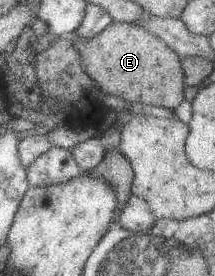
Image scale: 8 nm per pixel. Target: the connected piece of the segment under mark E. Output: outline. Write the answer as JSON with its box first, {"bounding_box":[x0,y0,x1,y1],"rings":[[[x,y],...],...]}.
{"bounding_box":[73,21,185,111],"rings":[[[114,21],[110,27],[94,36],[94,38],[84,38],[73,35],[74,46],[82,55],[82,60],[86,74],[95,80],[96,86],[104,93],[122,98],[128,104],[146,103],[157,107],[166,107],[171,111],[182,104],[184,100],[185,72],[178,55],[164,40],[158,38],[146,27],[136,23],[124,21]]]}

